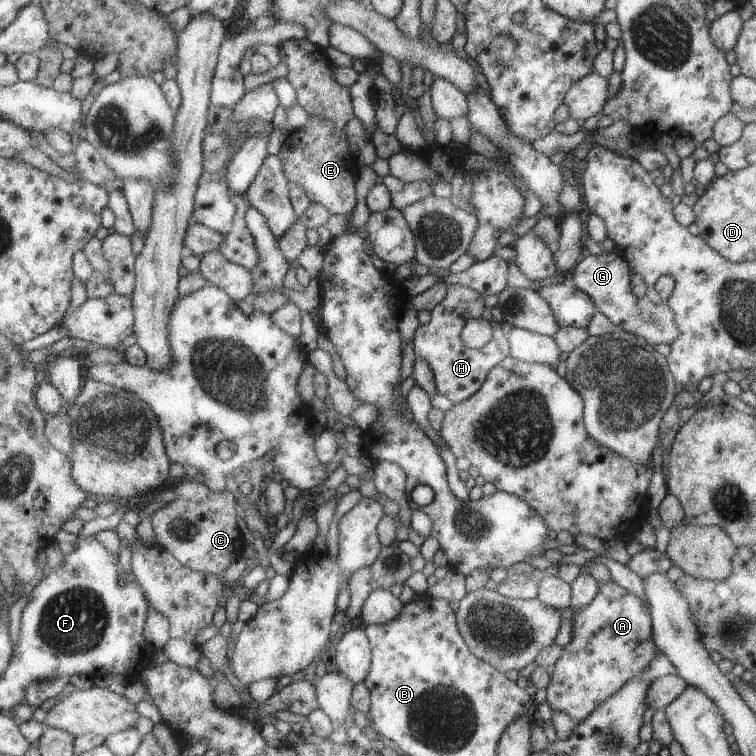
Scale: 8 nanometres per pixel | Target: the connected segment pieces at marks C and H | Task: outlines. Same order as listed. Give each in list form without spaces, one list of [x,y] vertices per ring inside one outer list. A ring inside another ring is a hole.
[[[188,477],[175,491],[178,499],[153,514],[159,541],[188,568],[225,580],[231,566],[243,558],[248,546],[248,538],[238,524],[240,503],[230,490],[214,492],[207,485]]]
[[[462,284],[449,285],[444,300],[431,310],[431,320],[416,329],[413,340],[415,356],[422,356],[430,364],[438,393],[446,395],[454,405],[480,390],[488,372],[510,355],[507,333],[492,318],[491,308],[485,306],[485,297]],[[470,318],[486,318],[492,326],[492,340],[484,348],[468,348],[461,337],[462,329]]]

